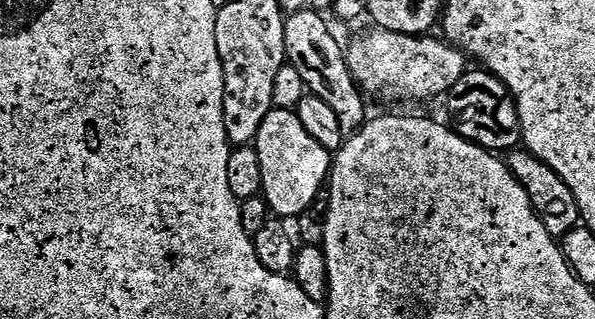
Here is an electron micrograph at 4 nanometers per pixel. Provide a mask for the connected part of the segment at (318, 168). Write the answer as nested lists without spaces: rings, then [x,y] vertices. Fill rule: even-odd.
[[[272,109],[260,127],[253,146],[261,157],[262,198],[284,220],[294,220],[316,206],[319,190],[324,190],[331,174],[332,152],[309,137],[301,117],[294,111]]]

